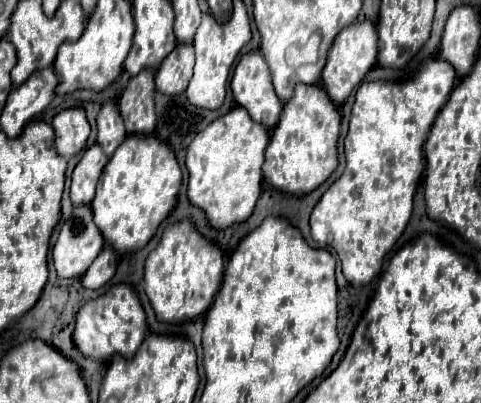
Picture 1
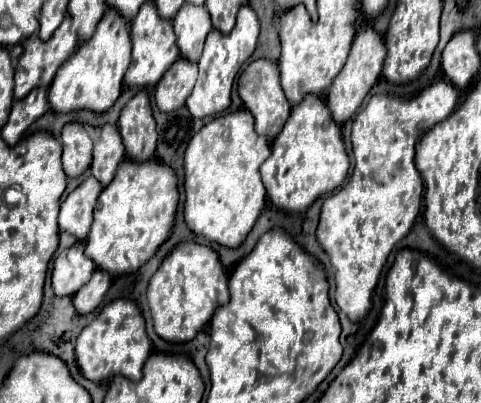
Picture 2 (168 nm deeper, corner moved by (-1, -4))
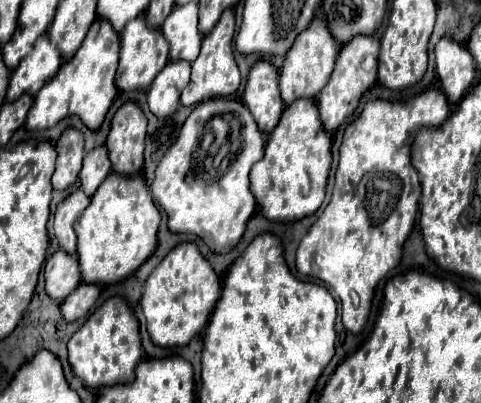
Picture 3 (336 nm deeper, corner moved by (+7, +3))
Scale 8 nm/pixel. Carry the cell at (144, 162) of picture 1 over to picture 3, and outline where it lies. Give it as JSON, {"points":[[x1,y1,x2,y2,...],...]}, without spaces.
{"points":[[110,175,76,221,78,263,84,283,112,285,130,277,156,249,160,211,142,175]]}

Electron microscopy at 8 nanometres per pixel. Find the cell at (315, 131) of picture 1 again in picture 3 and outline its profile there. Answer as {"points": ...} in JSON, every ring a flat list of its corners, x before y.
{"points":[[314,99,294,101,272,131,264,157,250,171,250,191,258,211,270,221,298,221,312,215,324,201,330,163,330,137,320,123]]}

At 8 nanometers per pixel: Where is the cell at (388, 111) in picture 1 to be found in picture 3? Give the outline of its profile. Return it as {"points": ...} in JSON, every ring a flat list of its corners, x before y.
{"points":[[428,89,407,101,368,101,360,117,344,131,332,199,302,239,296,267,336,291,342,301,342,323,352,333,364,329,374,289,400,263,402,245,416,221,420,179,410,163,410,135,416,135,420,127,440,127,450,113,444,93]]}

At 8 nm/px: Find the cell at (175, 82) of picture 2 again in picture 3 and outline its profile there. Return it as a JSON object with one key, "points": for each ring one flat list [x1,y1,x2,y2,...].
{"points":[[188,61,166,63,148,91,150,111,160,119,170,117,178,107,182,89,188,83,190,83,190,63]]}

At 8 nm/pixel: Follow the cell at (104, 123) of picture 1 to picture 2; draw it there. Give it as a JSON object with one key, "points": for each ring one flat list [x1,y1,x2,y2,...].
{"points":[[106,124,100,130,100,138,94,144,94,158,92,158,92,176,106,186,114,178,118,164,124,160,124,142,116,126]]}

